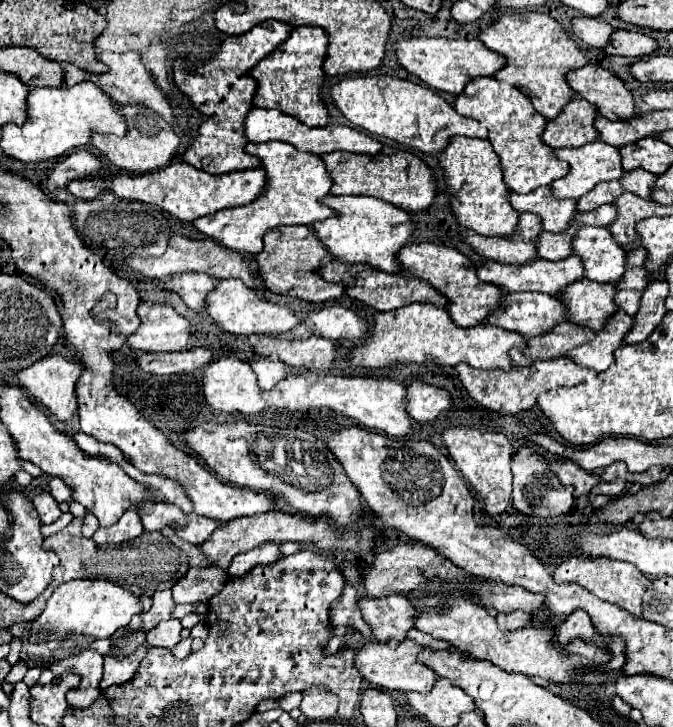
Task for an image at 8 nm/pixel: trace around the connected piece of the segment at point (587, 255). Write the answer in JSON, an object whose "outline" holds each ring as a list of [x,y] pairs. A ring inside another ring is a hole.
{"outline":[[[583,226],[575,234],[573,252],[583,258],[585,278],[595,282],[619,282],[625,272],[627,252],[615,242],[607,226]]]}

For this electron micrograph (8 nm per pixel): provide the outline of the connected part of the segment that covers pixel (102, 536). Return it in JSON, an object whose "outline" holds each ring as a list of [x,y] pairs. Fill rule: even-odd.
{"outline":[[[129,508],[123,512],[123,516],[117,520],[117,524],[113,524],[109,528],[99,526],[97,532],[93,534],[93,542],[95,544],[105,544],[105,542],[119,544],[119,542],[127,542],[127,540],[137,538],[141,532],[143,532],[141,518],[135,508]]]}

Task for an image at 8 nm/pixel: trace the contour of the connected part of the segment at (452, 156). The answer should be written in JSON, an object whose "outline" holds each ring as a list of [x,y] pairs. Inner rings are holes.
{"outline":[[[455,136],[451,140],[451,144],[439,156],[439,164],[445,168],[445,178],[447,178],[449,190],[455,196],[449,204],[453,208],[457,220],[463,226],[467,226],[467,228],[471,228],[471,230],[475,230],[477,234],[483,234],[483,236],[511,236],[511,234],[515,234],[517,224],[519,224],[519,212],[509,204],[511,190],[503,182],[503,176],[501,176],[501,160],[495,154],[495,150],[493,150],[493,146],[491,146],[489,140]]]}

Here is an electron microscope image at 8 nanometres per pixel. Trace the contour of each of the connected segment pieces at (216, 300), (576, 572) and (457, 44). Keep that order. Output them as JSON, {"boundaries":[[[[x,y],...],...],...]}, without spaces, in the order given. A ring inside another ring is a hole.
{"boundaries":[[[[239,278],[219,280],[215,290],[211,290],[207,296],[207,312],[225,332],[241,334],[241,336],[251,336],[251,334],[279,336],[301,324],[301,318],[297,318],[293,310],[263,300],[259,294],[255,294],[255,290],[247,288]]],[[[569,554],[561,564],[557,564],[553,576],[559,582],[577,582],[583,588],[591,590],[601,600],[607,600],[637,618],[643,614],[643,594],[653,586],[653,580],[629,562],[619,562],[609,558],[589,558],[581,554]]],[[[411,38],[411,40],[401,40],[395,46],[395,50],[397,50],[397,60],[405,70],[419,76],[429,88],[449,92],[455,96],[459,96],[473,78],[493,76],[507,64],[507,60],[503,56],[489,50],[477,38],[471,38],[471,40],[467,40],[467,38],[463,38],[463,40]]]]}

